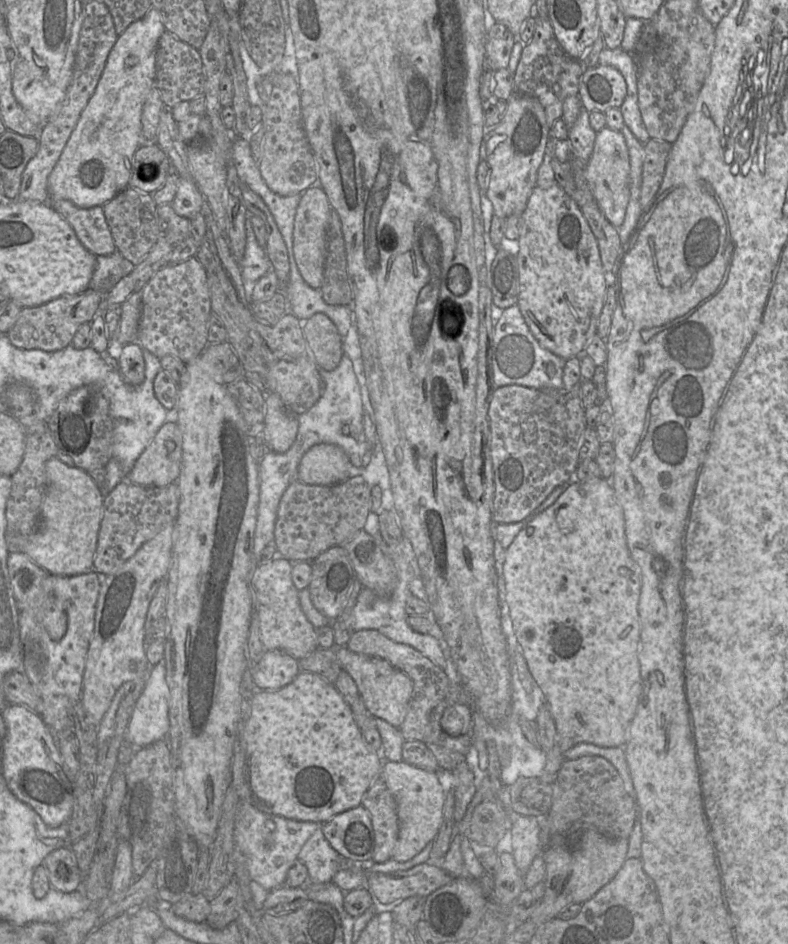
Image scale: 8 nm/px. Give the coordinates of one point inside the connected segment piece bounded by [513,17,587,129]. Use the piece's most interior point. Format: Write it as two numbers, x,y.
546,72

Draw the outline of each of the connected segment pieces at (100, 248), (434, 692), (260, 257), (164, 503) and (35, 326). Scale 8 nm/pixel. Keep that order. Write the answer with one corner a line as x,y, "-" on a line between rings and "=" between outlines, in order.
52,198
48,203
71,225
80,242
90,253
102,256
117,250
103,206
80,208
68,200
=
359,630
353,632
346,646
352,652
378,657
387,661
411,679
413,683
412,695
404,721
398,729
405,740
418,740
426,743
431,732
430,713
446,696
450,685
450,680
444,670
436,666
413,647
394,642
377,630
=
247,213
245,220
246,247
241,261
238,262
242,281
257,282
262,276
272,269
271,262
257,242
250,214
=
124,479
111,492
104,494
103,516
93,569
109,575
131,558
147,541
154,538
178,515
180,491
177,483
166,487
139,486
=
87,289
74,296
62,296
40,306
22,308
14,326
7,332
10,342
20,349
40,349
47,352
58,351
72,345
72,340
84,323
91,323
99,304
108,292

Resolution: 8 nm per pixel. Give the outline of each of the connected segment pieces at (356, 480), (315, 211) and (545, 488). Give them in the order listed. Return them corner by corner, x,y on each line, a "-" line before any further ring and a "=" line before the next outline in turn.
360,474
335,485
292,482
277,510
273,542
278,555
291,563
311,562
327,549
343,545
364,528
371,511
371,487
=
322,188
306,191
297,207
293,229
293,252
303,280
313,289
320,289
324,279
324,264
327,249
327,229
332,208
=
581,381
571,389
538,390
520,385
494,389
488,406
490,457
494,477
492,521
516,523
528,517
558,486
574,477
579,465
579,449
587,422
581,401

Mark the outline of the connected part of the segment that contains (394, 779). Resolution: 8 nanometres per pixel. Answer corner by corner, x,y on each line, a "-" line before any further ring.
403,760
384,761
381,773
397,804
399,832
393,858
397,861
408,861
436,838
443,820
446,792
452,791
452,788
449,781
444,783
435,772

